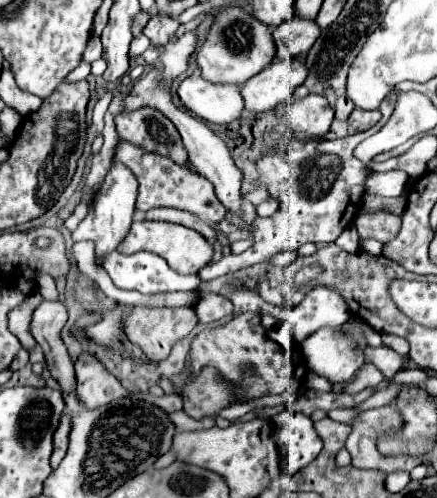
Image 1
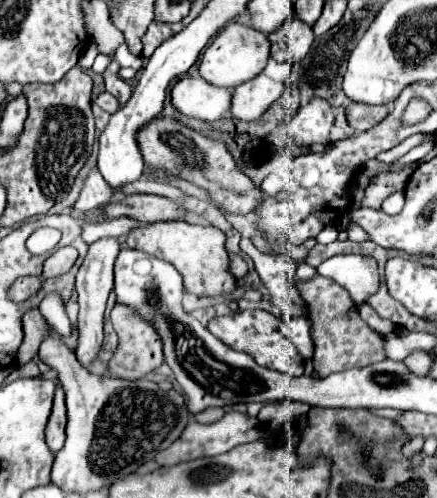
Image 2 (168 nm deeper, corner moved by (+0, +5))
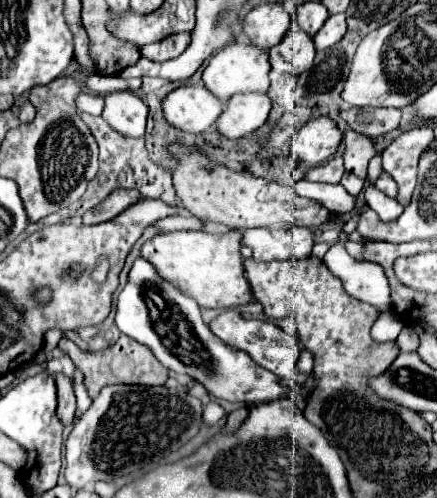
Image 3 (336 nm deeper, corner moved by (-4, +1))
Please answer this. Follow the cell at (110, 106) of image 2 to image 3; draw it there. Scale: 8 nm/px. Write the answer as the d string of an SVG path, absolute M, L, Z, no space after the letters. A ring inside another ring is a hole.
M81 92L75 100L75 106L79 112L87 112L91 116L99 116L103 110L103 98L89 94L89 92Z

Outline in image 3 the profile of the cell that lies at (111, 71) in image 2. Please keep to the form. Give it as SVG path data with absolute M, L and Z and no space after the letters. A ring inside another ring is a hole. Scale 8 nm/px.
M113 92L105 96L105 122L127 138L141 138L145 134L147 106L133 92Z

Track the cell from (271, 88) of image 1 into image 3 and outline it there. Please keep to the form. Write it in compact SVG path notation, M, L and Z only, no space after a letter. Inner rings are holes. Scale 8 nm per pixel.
M235 94L217 118L215 128L221 136L237 140L263 126L269 110L271 100L267 94Z

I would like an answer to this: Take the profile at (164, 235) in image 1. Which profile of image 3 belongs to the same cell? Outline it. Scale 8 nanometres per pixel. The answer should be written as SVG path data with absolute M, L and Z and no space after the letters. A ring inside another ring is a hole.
M229 230L225 234L213 232L167 232L147 240L141 256L153 264L157 274L193 298L201 308L235 308L249 304L253 298L251 286L245 278L241 258L241 234Z

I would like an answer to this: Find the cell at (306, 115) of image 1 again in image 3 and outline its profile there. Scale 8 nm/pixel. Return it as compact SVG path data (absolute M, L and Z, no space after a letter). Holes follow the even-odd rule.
M319 116L309 120L297 134L291 138L291 152L299 162L307 166L319 166L329 156L333 156L343 140L337 124L327 118Z

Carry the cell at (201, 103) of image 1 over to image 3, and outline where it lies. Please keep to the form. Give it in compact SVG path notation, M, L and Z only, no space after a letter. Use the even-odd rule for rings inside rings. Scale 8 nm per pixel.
M179 86L163 98L165 120L189 134L201 134L215 124L225 104L203 86Z

